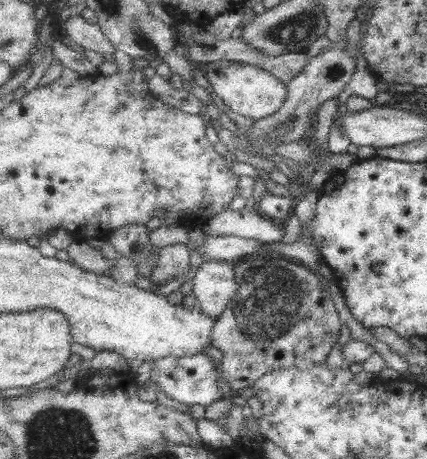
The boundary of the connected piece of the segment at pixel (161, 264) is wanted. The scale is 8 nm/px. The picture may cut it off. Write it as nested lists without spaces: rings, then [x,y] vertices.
[[[176,243],[160,248],[157,266],[149,280],[162,284],[179,276],[185,276],[191,270],[191,251],[186,244]]]

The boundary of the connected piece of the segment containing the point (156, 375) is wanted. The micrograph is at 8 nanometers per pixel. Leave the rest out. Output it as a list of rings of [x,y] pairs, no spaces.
[[[205,353],[193,354],[193,356],[169,356],[169,358],[155,360],[150,372],[150,379],[170,398],[185,405],[200,404],[205,408],[224,400],[219,386],[219,378],[222,376],[221,370],[217,369],[217,365]]]

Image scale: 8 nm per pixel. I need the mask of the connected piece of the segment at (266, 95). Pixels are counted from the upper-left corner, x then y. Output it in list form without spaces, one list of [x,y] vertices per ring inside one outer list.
[[[217,60],[208,63],[205,76],[225,105],[237,114],[253,118],[255,121],[279,112],[290,94],[288,85],[264,68],[241,62]]]

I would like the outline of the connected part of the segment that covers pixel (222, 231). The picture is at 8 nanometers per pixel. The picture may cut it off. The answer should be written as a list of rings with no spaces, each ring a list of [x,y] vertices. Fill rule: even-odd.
[[[257,208],[224,210],[209,220],[203,232],[216,236],[239,236],[264,243],[280,242],[284,230],[271,223],[271,218],[257,211]]]

